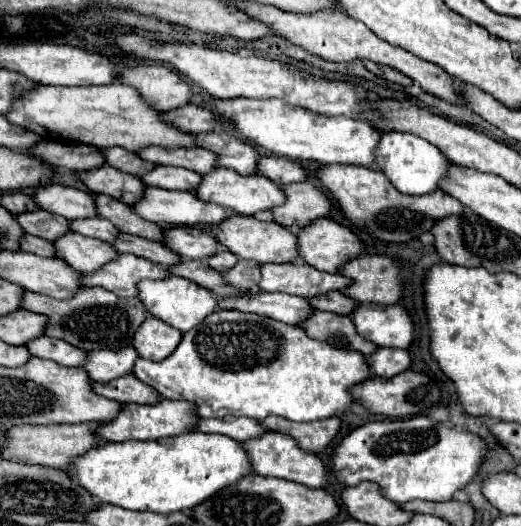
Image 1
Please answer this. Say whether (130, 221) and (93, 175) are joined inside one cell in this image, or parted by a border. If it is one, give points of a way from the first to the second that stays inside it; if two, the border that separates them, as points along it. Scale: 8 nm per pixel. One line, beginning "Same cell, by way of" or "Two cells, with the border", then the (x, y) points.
Two cells, with the border (94, 194), (106, 194), (106, 196), (111, 196), (116, 200), (121, 200), (126, 204), (133, 205)

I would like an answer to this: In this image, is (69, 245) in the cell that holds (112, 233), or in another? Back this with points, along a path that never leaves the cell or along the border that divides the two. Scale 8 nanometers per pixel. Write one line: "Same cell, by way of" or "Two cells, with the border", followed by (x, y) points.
Two cells, with the border (71, 231), (83, 234), (84, 236), (90, 236), (90, 238), (104, 240), (104, 242), (113, 245)

